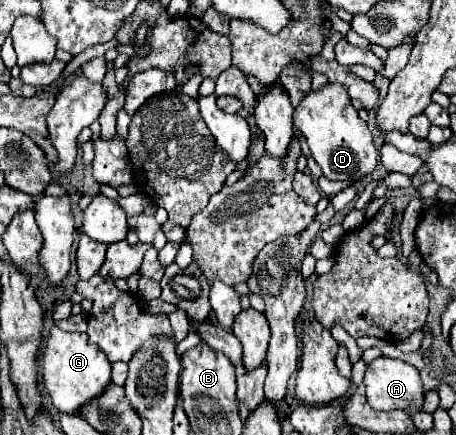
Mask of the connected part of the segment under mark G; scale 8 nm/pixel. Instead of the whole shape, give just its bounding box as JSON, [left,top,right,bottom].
[42,328,112,416]

